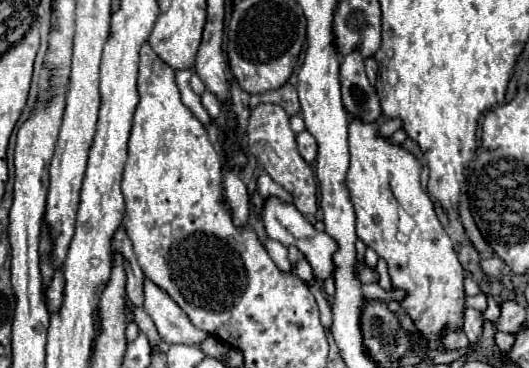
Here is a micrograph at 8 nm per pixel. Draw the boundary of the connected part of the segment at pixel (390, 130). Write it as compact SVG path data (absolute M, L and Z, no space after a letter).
M395 117L395 119L385 119L385 121L379 123L379 133L381 133L383 137L389 137L389 135L393 135L397 129L401 129L401 127L403 127L403 121L401 121L399 117Z

